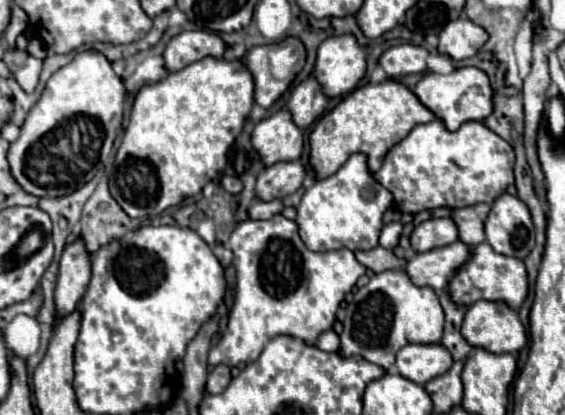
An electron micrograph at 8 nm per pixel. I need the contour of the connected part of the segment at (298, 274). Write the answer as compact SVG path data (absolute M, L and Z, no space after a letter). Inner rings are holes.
M282 214L270 220L240 222L228 246L234 252L238 290L228 326L220 342L208 352L208 364L212 366L226 364L232 368L240 362L250 364L260 356L264 344L278 334L290 334L316 344L318 334L332 328L344 296L366 272L352 250L308 250L298 234L298 224Z

